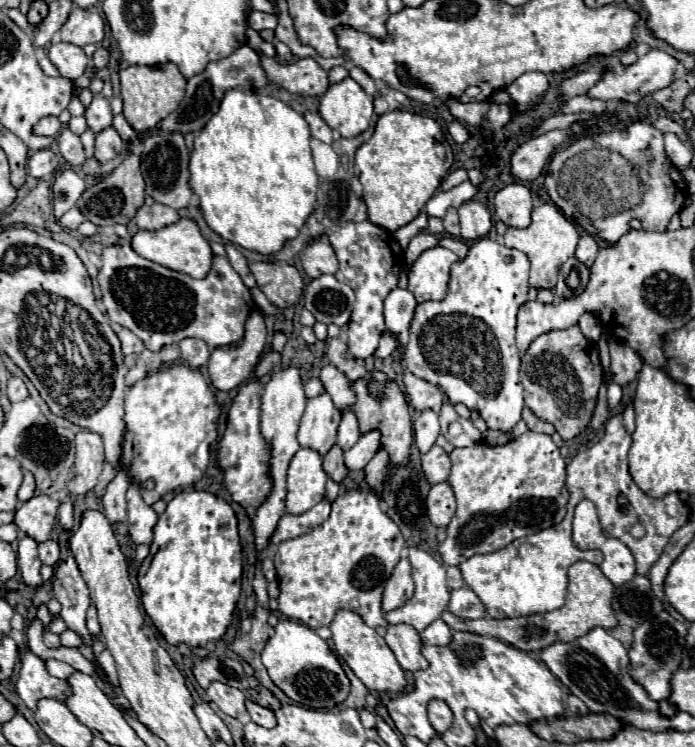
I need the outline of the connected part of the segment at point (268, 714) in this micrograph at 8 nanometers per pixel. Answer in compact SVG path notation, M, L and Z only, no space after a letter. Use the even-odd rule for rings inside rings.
M246 701L246 709L248 709L248 713L250 713L250 717L252 717L252 721L256 725L266 727L266 729L270 729L270 727L276 725L276 717L274 717L274 713L270 709L260 707L260 705L252 703L252 701Z

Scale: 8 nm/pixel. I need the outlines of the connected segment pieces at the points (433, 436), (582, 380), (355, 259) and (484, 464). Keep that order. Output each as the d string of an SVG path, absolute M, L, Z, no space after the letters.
M422 411L414 417L414 441L420 453L428 453L440 435L438 415L434 411Z
M578 325L564 331L544 333L536 337L522 355L520 381L524 385L526 405L532 413L542 421L552 423L562 439L574 439L586 431L602 385L602 367L596 343L588 341Z
M370 221L346 223L338 231L330 233L330 245L336 251L336 257L340 261L336 279L350 285L356 293L356 303L352 309L352 321L346 333L346 341L348 341L350 353L356 359L368 359L374 355L380 335L384 333L382 305L384 305L386 295L398 283L398 273L404 265L404 253L400 251L400 245L396 243L390 231L384 231L382 227Z
M526 431L514 443L508 445L474 445L464 449L454 449L450 453L452 473L448 483L454 489L458 509L448 525L448 537L440 543L438 551L446 565L460 565L476 553L494 553L504 549L508 543L558 525L566 515L568 489L566 489L566 463L560 449L554 445L550 435Z

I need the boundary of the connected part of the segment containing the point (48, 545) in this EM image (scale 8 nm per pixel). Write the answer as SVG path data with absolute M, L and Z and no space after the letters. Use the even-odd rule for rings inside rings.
M48 539L48 541L40 543L38 551L40 551L42 563L46 563L46 565L54 567L60 561L60 549L58 549L58 543L54 539Z

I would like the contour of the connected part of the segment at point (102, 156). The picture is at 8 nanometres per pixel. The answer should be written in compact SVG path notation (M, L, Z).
M106 127L104 131L100 131L96 135L96 151L94 157L100 163L108 163L116 157L120 157L124 153L124 141L118 135L118 131L114 127Z

